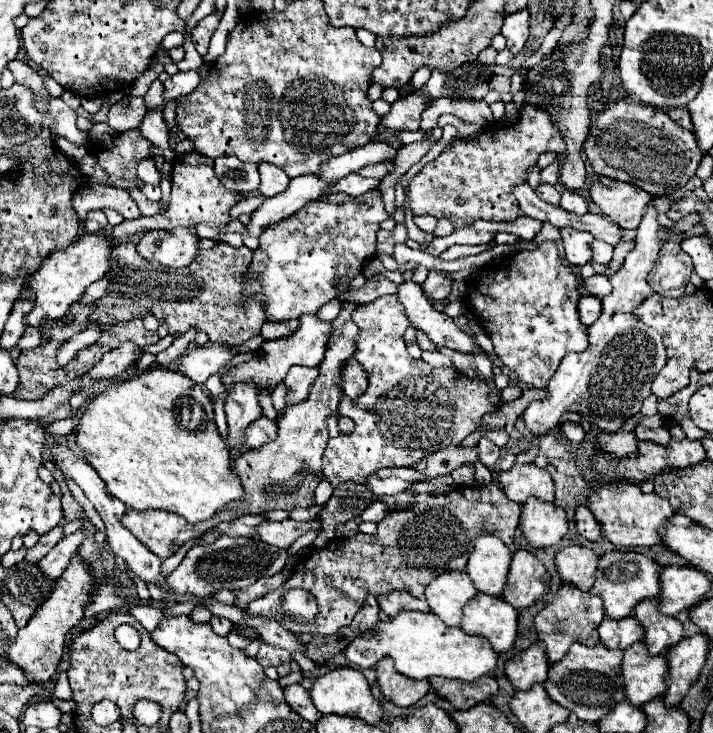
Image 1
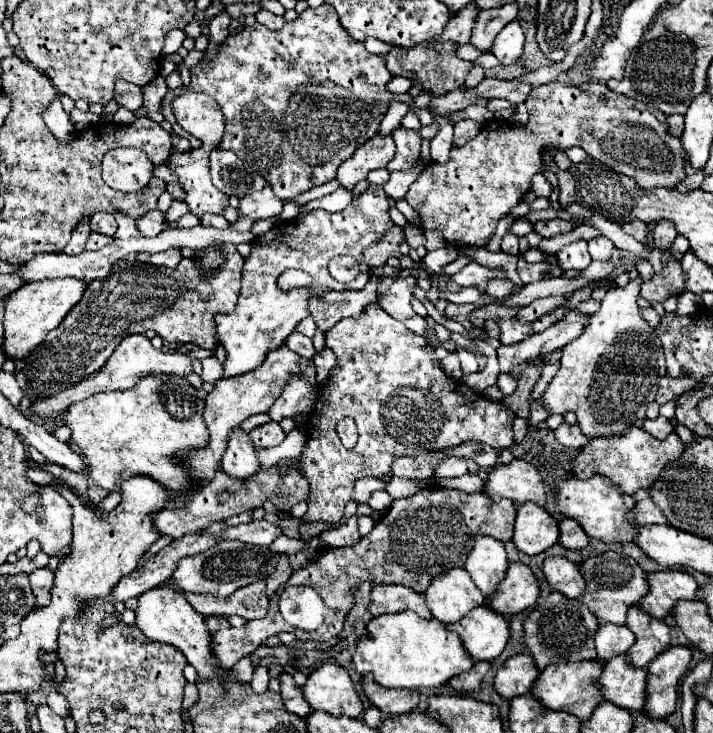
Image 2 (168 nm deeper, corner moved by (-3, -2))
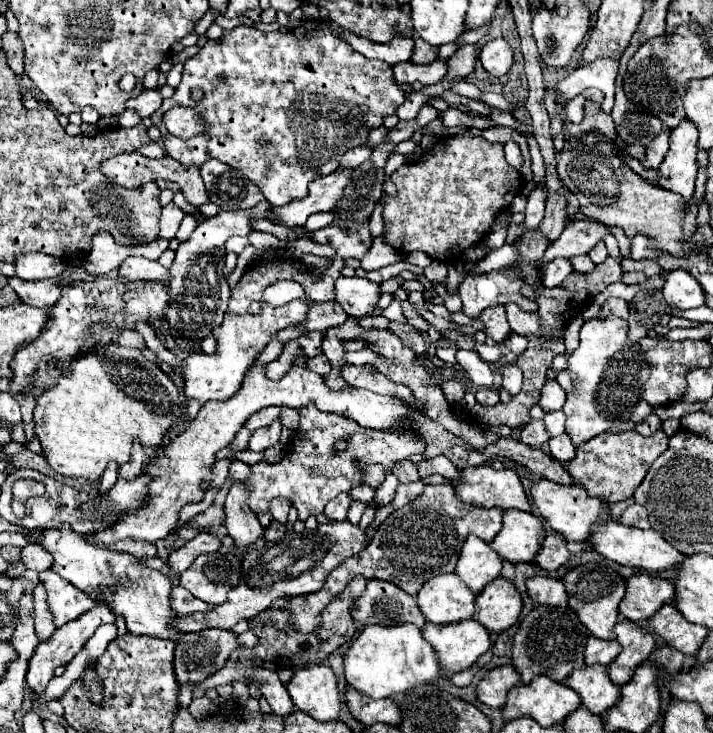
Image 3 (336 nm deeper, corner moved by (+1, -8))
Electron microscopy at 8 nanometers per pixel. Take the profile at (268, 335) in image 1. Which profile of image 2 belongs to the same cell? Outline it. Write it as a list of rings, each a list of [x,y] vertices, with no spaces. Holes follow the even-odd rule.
[[[292,332],[286,340],[284,340],[284,346],[288,346],[290,350],[294,350],[296,354],[302,354],[304,358],[312,358],[316,354],[314,346],[312,346],[312,340],[300,332]]]

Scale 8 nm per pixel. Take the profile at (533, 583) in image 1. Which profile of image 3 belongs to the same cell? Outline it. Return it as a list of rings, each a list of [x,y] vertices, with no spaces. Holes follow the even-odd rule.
[[[506,578],[492,580],[474,600],[476,612],[472,620],[480,622],[488,632],[502,632],[510,628],[522,610],[522,596]]]

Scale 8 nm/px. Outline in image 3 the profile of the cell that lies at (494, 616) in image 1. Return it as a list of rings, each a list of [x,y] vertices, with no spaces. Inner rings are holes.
[[[474,620],[444,626],[426,622],[420,632],[436,652],[442,670],[452,674],[470,668],[490,648],[490,634]]]

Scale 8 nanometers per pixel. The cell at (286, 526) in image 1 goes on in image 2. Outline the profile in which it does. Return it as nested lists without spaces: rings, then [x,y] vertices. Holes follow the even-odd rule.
[[[254,520],[250,524],[238,524],[226,530],[222,540],[240,540],[246,544],[258,544],[258,546],[270,546],[282,532],[278,524],[270,524],[268,520]]]

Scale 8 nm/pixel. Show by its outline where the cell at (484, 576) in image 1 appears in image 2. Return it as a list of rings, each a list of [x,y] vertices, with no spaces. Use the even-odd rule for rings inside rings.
[[[490,536],[478,538],[464,568],[484,596],[494,594],[508,570],[508,556],[504,544]]]

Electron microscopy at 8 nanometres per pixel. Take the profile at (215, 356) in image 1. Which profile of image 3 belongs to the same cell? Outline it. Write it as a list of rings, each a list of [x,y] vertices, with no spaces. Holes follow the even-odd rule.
[[[124,330],[124,332],[118,336],[118,344],[124,346],[124,348],[138,348],[138,350],[144,350],[144,348],[146,348],[144,338],[138,336],[138,332],[134,332],[134,330]]]

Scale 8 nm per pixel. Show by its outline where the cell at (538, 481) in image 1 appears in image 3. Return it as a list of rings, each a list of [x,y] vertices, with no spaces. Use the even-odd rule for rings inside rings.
[[[488,464],[478,468],[464,468],[462,476],[452,480],[452,488],[454,494],[466,504],[482,508],[498,506],[502,510],[530,510],[518,474],[508,468],[494,470]]]

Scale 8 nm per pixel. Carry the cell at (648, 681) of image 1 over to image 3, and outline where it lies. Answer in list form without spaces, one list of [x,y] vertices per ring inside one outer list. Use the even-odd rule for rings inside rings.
[[[594,664],[586,668],[576,668],[564,684],[578,692],[582,706],[598,716],[602,716],[608,708],[612,708],[618,702],[620,686],[614,686],[608,678],[606,666]]]

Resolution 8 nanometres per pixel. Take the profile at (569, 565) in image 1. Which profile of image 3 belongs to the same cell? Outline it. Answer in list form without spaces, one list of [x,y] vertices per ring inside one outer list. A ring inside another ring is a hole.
[[[534,576],[534,578],[528,578],[526,588],[528,588],[528,596],[532,598],[534,604],[542,604],[542,606],[568,606],[566,588],[556,578]]]

